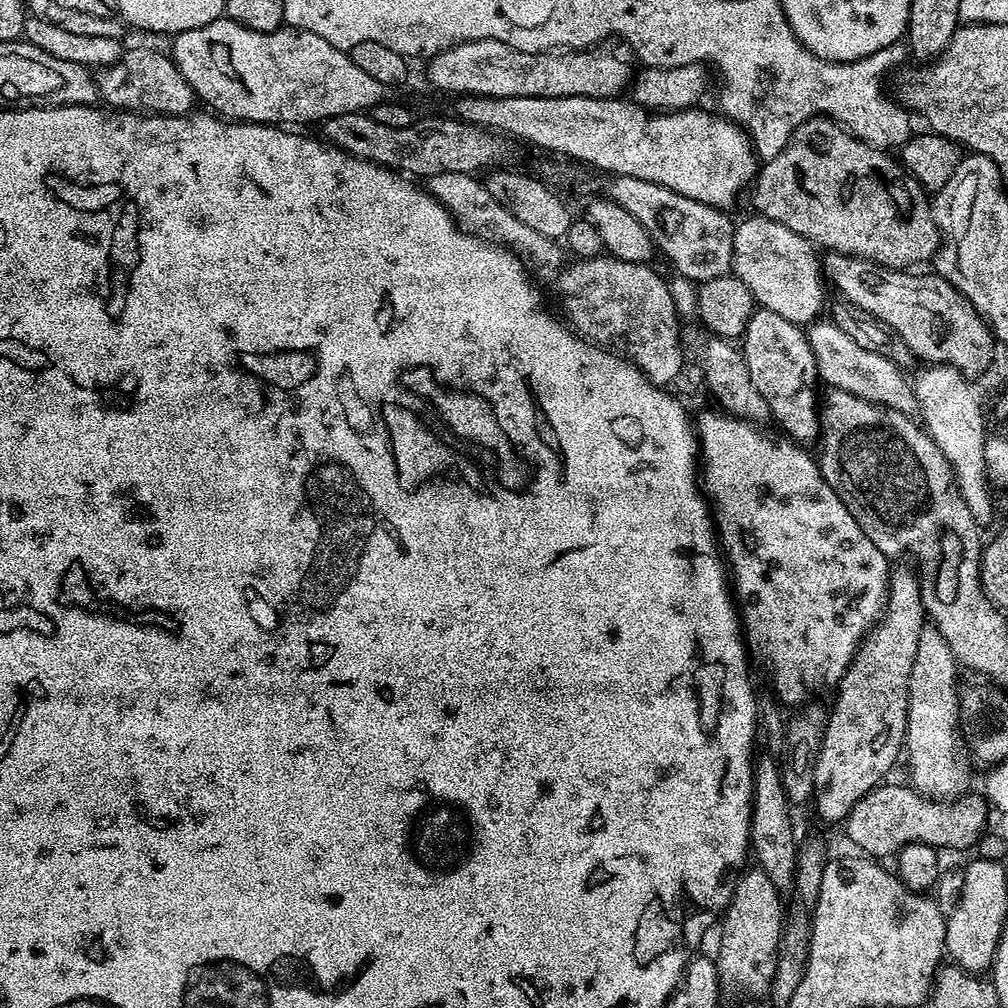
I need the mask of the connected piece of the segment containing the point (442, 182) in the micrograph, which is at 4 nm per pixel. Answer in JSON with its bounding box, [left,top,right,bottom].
[426,172,565,269]

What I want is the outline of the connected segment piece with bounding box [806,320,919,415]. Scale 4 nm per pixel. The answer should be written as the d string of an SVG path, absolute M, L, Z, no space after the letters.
M818 320L809 325L806 335L815 352L816 363L821 379L829 383L832 388L840 388L843 392L854 394L866 401L874 401L876 404L885 405L890 409L913 415L919 411L913 383L902 374L903 369L884 355L875 354L858 346L854 338L849 337L842 330L838 330L830 320Z

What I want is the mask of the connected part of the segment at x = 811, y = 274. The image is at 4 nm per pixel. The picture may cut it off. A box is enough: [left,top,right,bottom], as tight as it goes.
[733,214,828,325]

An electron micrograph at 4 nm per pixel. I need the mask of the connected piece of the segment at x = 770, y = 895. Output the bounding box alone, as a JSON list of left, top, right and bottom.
[714,866,786,997]

